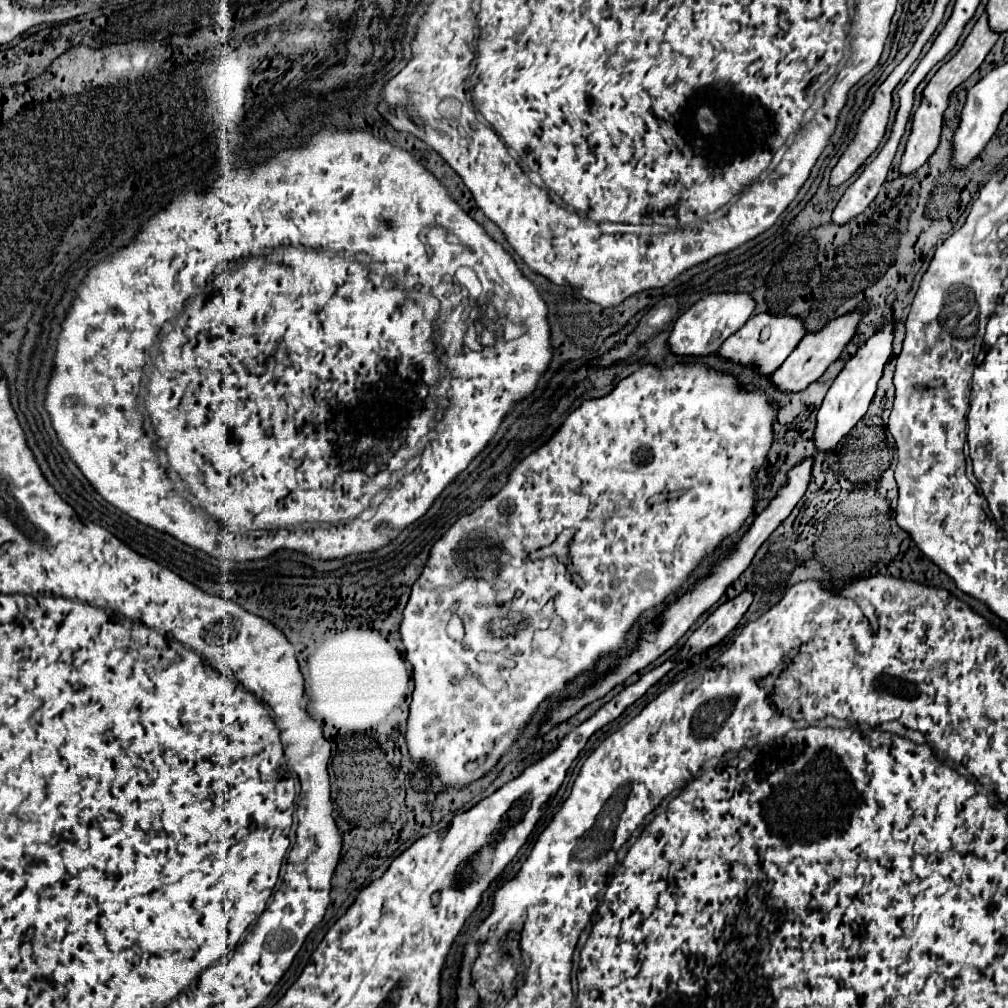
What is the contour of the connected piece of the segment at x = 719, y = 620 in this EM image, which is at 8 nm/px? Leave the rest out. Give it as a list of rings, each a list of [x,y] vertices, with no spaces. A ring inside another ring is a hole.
[[[741,592],[739,596],[727,600],[717,610],[713,610],[713,614],[695,630],[695,634],[689,640],[695,654],[701,654],[707,648],[715,646],[719,640],[723,640],[739,624],[751,602],[753,602],[753,594]]]

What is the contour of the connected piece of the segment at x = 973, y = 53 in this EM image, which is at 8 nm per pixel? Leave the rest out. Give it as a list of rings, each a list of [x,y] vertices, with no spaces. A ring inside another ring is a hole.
[[[983,14],[979,18],[979,22],[975,24],[975,28],[971,30],[971,34],[967,36],[965,44],[961,46],[961,50],[953,56],[953,60],[945,62],[935,74],[933,78],[929,80],[927,88],[923,90],[923,100],[915,112],[915,118],[913,118],[913,130],[911,130],[911,136],[907,140],[907,146],[905,146],[905,154],[901,158],[901,166],[899,166],[899,174],[901,176],[907,176],[907,174],[913,174],[917,168],[921,168],[929,158],[931,154],[937,150],[939,146],[939,138],[941,138],[941,128],[943,128],[943,112],[949,104],[949,94],[961,84],[965,82],[979,66],[981,62],[985,60],[985,56],[989,54],[989,50],[993,48],[993,44],[997,42],[997,34],[991,32],[989,24],[987,24],[987,14]]]

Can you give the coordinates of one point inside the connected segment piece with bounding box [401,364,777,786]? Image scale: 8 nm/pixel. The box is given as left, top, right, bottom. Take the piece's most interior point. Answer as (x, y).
(495, 564)

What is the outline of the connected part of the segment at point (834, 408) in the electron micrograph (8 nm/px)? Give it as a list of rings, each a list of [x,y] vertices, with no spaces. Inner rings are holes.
[[[889,320],[881,330],[877,330],[863,346],[859,346],[859,350],[853,354],[853,358],[843,366],[843,370],[839,372],[839,376],[835,378],[835,382],[831,384],[823,406],[817,414],[817,430],[815,430],[815,444],[821,452],[827,452],[831,448],[837,446],[837,442],[849,434],[849,430],[863,418],[863,414],[867,412],[867,406],[875,394],[877,382],[883,374],[883,366],[885,362],[891,358],[893,352],[893,330],[895,330],[895,322]]]

